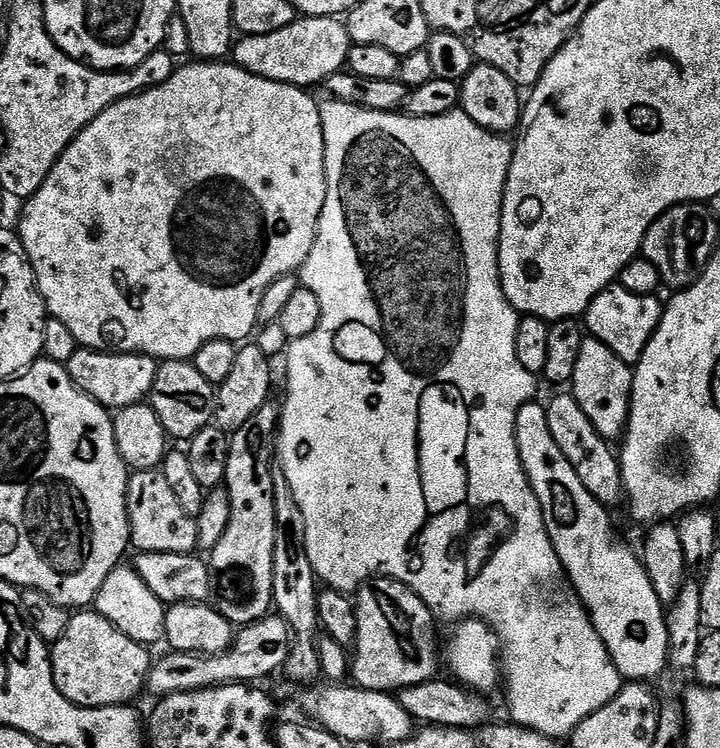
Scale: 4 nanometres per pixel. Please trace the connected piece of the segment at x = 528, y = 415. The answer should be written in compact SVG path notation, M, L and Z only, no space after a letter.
M533 402L518 410L516 423L518 438L518 454L522 458L522 466L538 502L542 506L542 518L546 530L550 534L550 542L560 559L560 566L566 580L569 580L571 591L583 604L598 630L614 666L621 677L628 682L652 682L652 679L663 677L668 666L668 617L666 606L658 598L654 590L654 582L650 582L650 574L646 574L644 561L636 556L616 537L616 528L608 517L609 509L582 486L582 478L578 478L578 470L570 466L570 458L562 454L558 442L554 442L550 434L550 425L546 419L546 407L543 403Z

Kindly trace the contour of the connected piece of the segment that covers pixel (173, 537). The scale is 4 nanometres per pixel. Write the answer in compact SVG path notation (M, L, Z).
M163 471L132 472L129 475L128 517L132 535L130 544L137 553L192 554L197 551L196 521L178 506L178 498L174 498Z

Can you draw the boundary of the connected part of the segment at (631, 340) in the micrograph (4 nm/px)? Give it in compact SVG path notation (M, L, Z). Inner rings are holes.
M619 282L603 288L590 302L586 313L586 332L593 340L600 340L622 362L635 365L642 358L654 330L658 330L658 322L664 313L664 304L656 296L630 294ZM588 320L588 324L587 324Z

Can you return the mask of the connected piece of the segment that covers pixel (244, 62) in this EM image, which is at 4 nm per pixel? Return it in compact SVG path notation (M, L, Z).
M304 16L274 34L240 36L230 56L237 66L258 78L307 89L308 84L323 85L333 74L341 71L347 65L348 51L352 46L348 25L343 19L334 16Z

